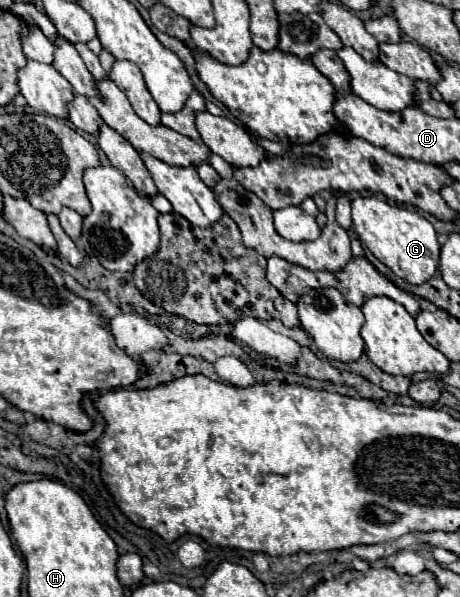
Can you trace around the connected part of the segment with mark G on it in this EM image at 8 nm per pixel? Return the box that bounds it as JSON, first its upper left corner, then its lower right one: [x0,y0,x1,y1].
[353,196,439,284]

